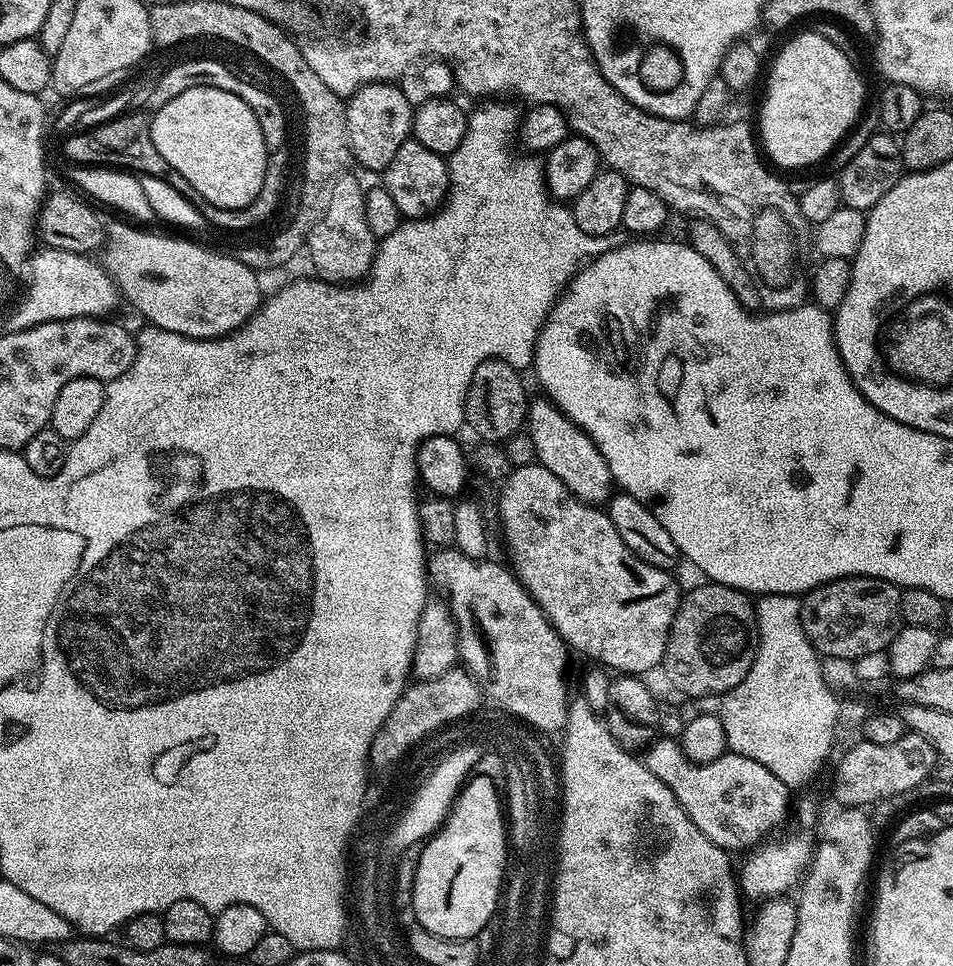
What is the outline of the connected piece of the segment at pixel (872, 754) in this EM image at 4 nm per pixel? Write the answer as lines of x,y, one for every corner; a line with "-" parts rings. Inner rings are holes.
906,734
896,744
876,749
873,744
859,742
840,760
836,768
836,800
840,806
858,808
869,806
875,800
888,800
892,796
892,787
904,792
916,785
916,752
924,756
924,748
916,748
916,735

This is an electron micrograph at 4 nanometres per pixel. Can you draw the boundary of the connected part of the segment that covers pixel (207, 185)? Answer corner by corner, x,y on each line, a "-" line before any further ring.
196,88
179,94
166,106
154,112
150,120
152,141
167,162
202,198
216,207
240,209
246,207
262,190
266,174
268,151
258,126
258,119
242,98
218,88

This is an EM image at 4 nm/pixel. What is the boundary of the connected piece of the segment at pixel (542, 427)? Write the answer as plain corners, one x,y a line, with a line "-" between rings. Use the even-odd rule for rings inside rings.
547,398
539,399
529,403
526,421
526,432
534,442
536,460
582,502
607,505
614,494
614,481
610,466
606,466
606,458
602,458
598,446
594,446
592,439
577,424
570,422
570,418
566,418
556,404

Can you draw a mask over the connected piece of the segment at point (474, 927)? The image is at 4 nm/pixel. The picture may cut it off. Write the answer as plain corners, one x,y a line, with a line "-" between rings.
488,778
475,779
460,791
458,801
459,808
443,836
425,852
414,903
417,921
430,934
468,940
487,929
492,916
497,915
492,900
496,900
496,884
500,884
500,852
504,852
504,844
500,844
500,812
496,812
496,796
492,796

